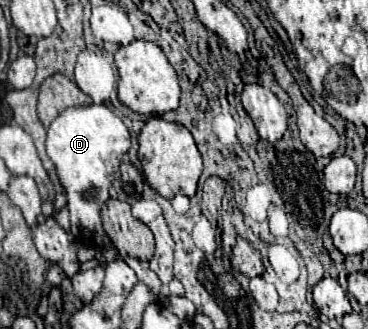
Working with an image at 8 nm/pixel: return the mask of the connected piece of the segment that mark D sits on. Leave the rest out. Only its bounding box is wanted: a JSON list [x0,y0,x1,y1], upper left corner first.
[45,104,131,248]

